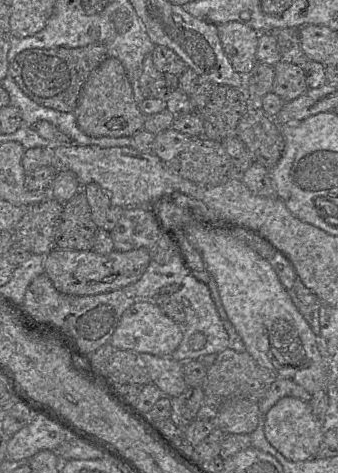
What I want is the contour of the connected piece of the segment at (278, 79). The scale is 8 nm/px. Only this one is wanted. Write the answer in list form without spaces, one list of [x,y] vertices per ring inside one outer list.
[[[281,60],[274,65],[274,71],[272,92],[279,95],[285,102],[296,99],[308,90],[302,65]]]

